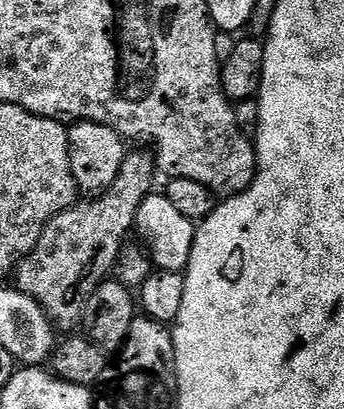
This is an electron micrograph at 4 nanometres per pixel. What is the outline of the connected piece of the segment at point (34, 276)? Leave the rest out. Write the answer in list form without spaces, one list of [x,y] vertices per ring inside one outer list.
[[[127,151],[124,162],[120,166],[120,174],[116,174],[112,186],[93,198],[75,203],[73,208],[65,208],[63,212],[51,218],[40,234],[40,242],[36,242],[29,256],[18,265],[16,269],[18,291],[27,292],[32,299],[38,301],[46,309],[46,315],[59,329],[70,328],[77,320],[79,323],[83,319],[91,294],[113,273],[120,250],[123,244],[127,243],[129,236],[126,235],[135,227],[140,206],[154,188],[152,187],[154,176],[156,177],[156,160],[149,151]]]

